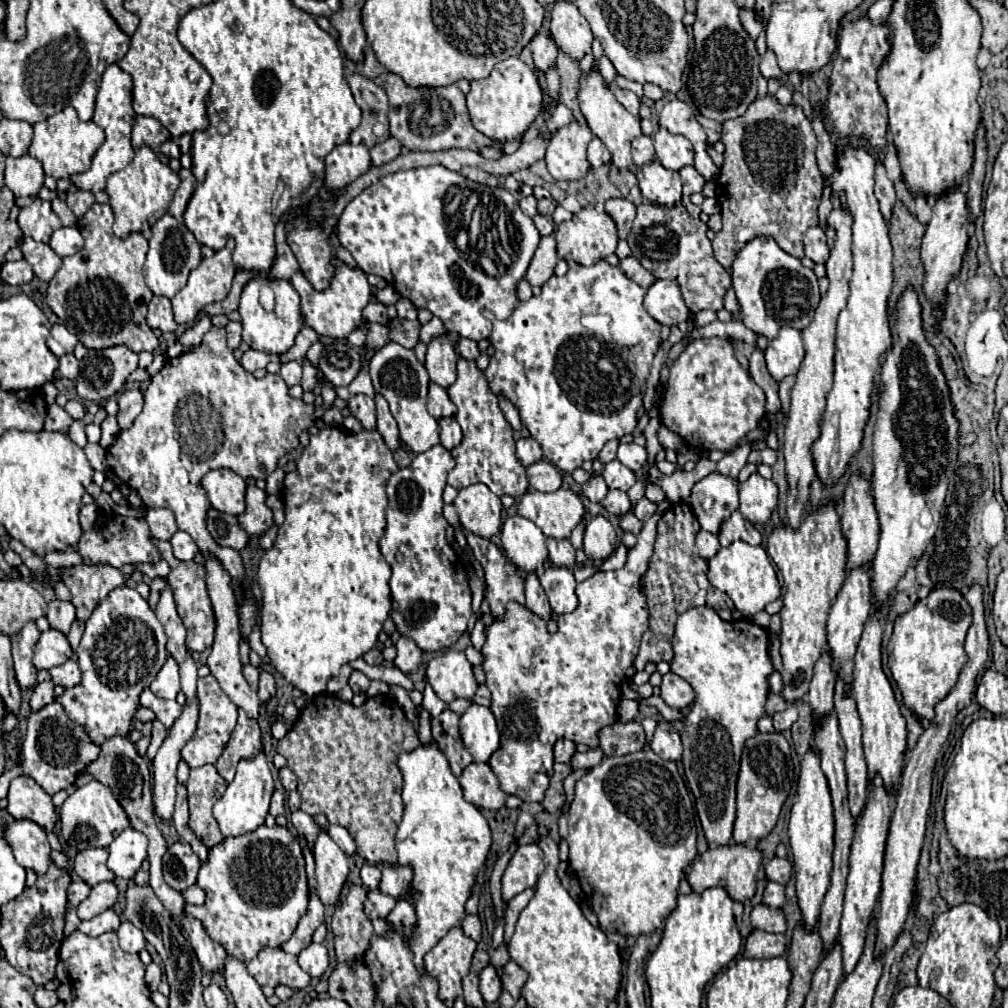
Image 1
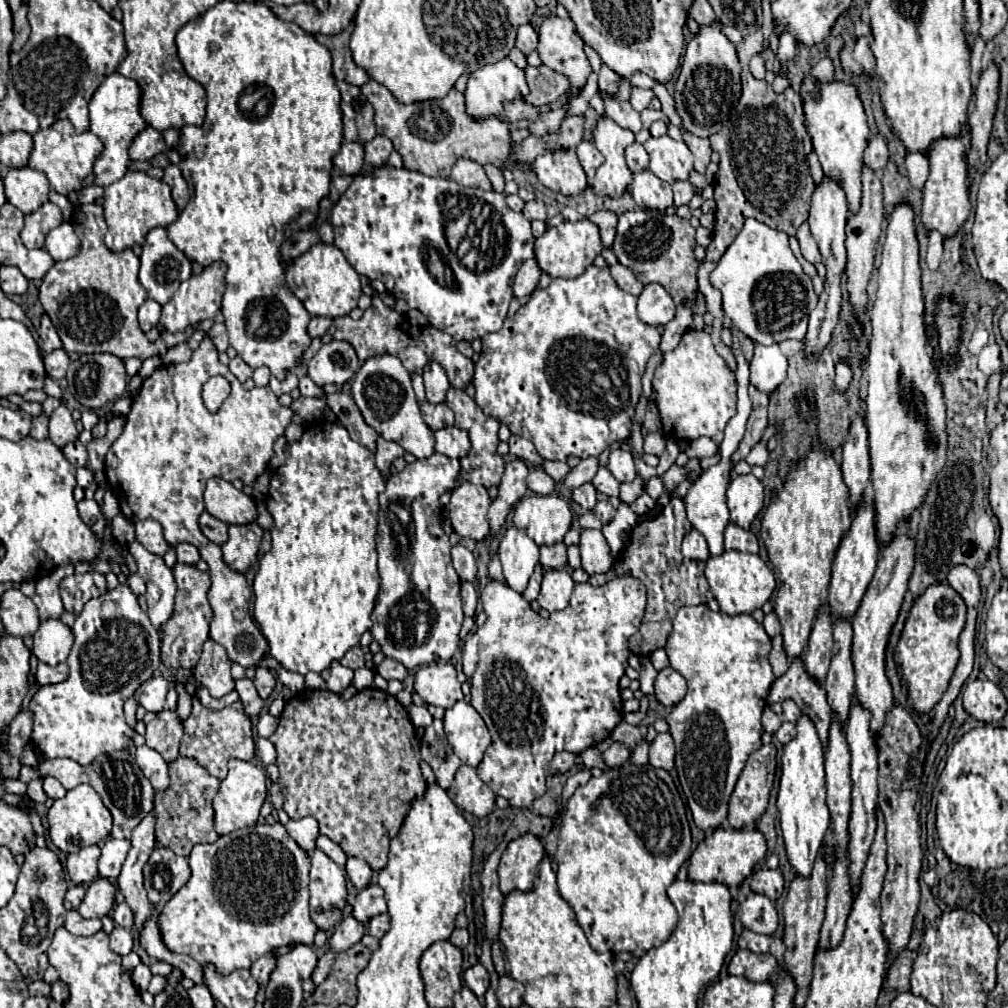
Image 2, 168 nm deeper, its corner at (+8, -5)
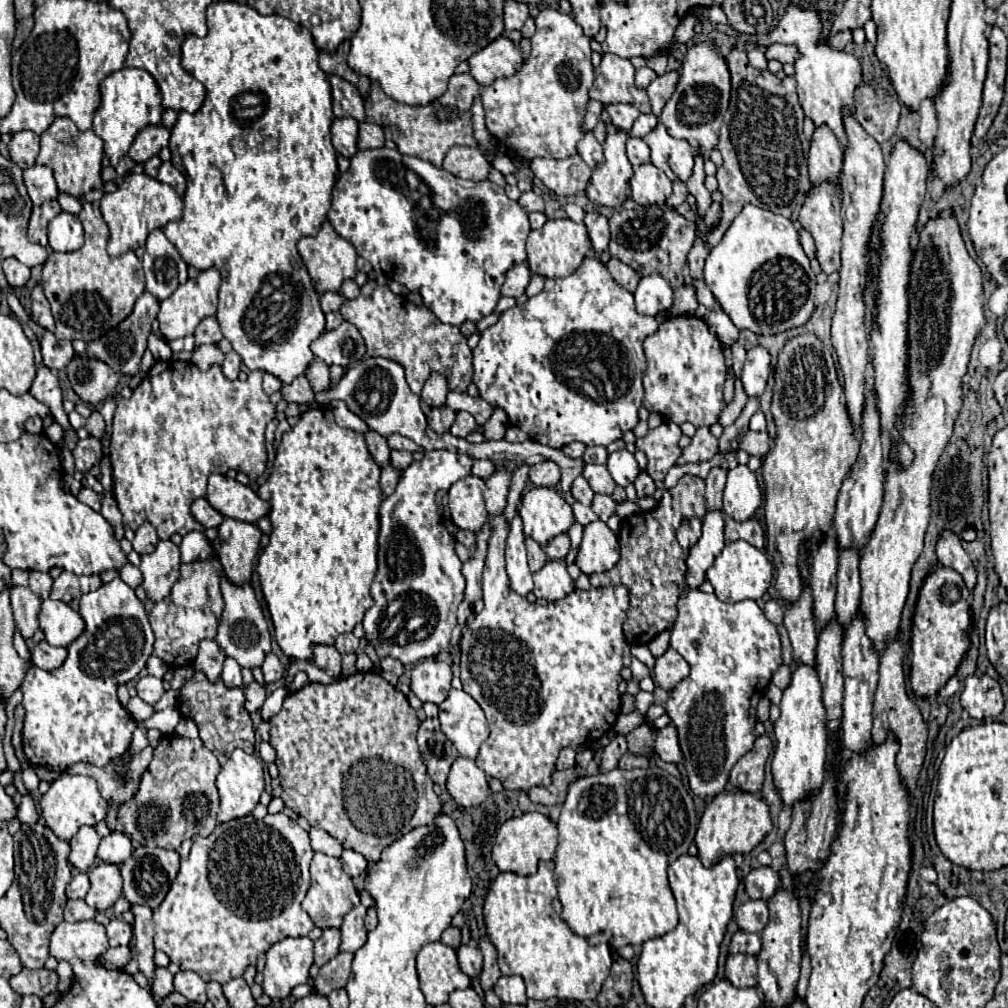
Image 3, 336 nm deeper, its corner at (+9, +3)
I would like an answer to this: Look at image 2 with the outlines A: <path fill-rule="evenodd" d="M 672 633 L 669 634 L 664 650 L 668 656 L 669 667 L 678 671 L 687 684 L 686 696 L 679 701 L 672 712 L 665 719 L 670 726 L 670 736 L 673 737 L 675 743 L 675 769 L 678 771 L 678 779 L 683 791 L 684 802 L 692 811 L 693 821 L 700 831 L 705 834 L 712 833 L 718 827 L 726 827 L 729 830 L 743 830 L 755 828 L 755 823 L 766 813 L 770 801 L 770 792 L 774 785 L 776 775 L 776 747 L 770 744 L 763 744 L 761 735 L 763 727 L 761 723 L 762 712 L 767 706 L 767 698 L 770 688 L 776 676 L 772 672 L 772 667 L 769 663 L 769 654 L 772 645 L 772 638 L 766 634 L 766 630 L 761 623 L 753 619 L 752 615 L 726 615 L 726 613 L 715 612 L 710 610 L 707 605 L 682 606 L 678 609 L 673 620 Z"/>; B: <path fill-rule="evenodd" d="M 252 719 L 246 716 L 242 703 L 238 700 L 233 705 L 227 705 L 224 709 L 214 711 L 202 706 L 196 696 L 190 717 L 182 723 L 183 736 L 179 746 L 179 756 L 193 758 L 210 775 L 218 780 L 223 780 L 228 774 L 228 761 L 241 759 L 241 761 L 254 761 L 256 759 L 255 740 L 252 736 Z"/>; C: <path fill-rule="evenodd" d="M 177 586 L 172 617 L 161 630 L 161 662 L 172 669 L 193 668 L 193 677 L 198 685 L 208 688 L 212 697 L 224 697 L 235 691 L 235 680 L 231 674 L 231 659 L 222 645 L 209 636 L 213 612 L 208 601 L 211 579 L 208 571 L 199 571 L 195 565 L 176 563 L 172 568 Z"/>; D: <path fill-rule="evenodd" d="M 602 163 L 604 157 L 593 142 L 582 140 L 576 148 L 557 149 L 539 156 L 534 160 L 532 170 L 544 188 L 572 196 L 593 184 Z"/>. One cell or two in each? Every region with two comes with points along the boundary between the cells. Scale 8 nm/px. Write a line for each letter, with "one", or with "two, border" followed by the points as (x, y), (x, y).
A: two, border (762, 743), (745, 760), (741, 768), (729, 796), (727, 817), (724, 822), (725, 826)
B: one
C: two, border (208, 635), (203, 641), (202, 652), (194, 668)
D: two, border (575, 148), (577, 160), (583, 168), (586, 180), (589, 183)

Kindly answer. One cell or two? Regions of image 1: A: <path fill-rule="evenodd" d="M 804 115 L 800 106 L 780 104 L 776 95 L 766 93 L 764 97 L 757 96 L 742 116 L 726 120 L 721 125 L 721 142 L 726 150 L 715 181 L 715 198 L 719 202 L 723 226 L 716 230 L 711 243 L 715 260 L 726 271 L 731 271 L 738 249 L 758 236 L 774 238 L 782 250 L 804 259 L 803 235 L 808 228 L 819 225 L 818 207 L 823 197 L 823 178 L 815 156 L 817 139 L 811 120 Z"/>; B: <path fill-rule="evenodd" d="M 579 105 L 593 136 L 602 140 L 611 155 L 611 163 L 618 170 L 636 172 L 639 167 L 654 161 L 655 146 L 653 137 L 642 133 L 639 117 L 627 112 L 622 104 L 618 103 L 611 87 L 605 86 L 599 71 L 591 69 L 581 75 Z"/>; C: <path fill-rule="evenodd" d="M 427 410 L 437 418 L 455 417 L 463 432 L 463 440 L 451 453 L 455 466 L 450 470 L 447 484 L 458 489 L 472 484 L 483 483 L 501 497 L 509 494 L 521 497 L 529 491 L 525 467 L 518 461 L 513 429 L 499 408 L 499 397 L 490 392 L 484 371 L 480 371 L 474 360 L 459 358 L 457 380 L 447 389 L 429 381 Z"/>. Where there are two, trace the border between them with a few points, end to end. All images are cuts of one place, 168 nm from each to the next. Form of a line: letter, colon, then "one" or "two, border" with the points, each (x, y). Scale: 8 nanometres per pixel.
A: one
B: two, border (643, 133), (630, 143), (632, 160), (638, 167)
C: two, border (447, 389), (447, 395), (455, 405), (455, 416)

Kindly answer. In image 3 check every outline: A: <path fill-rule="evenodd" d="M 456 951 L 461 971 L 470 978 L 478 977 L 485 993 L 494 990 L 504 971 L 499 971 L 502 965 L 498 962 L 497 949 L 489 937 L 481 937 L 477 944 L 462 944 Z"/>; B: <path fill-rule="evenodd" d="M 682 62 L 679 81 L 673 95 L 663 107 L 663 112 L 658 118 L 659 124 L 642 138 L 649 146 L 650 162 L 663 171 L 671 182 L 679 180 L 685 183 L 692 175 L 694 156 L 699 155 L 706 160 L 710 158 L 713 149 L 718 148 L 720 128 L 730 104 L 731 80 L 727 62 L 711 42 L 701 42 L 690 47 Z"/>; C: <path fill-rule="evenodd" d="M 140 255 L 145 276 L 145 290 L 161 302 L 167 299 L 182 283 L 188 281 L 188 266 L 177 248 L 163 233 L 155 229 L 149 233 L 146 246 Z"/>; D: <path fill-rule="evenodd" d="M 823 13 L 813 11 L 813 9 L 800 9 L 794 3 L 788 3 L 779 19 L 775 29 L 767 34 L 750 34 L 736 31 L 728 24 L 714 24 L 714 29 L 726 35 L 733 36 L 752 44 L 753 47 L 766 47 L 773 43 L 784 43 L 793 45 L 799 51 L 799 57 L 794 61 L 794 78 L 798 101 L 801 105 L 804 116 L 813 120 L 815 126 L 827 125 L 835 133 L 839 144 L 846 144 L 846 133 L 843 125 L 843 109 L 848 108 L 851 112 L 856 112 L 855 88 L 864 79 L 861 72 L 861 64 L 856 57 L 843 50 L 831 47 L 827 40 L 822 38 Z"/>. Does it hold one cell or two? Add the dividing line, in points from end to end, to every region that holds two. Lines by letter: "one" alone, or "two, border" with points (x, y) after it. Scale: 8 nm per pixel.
A: two, border (477, 944), (483, 958), (482, 968), (478, 976)
B: two, border (659, 121), (673, 137), (686, 140), (691, 146), (694, 155)
C: one
D: one

